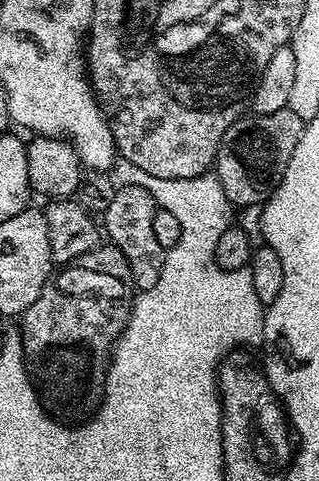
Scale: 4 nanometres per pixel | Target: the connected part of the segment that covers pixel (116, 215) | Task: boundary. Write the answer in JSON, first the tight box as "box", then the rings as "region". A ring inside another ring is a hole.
{"box":[104,186,164,292],"region":[[[119,186],[112,199],[112,203],[104,212],[106,227],[104,223],[104,235],[128,261],[128,269],[134,278],[135,288],[139,292],[152,289],[156,281],[160,281],[162,272],[162,260],[164,248],[160,241],[156,241],[156,232],[152,229],[152,221],[156,210],[156,204],[152,193],[144,186]]]}

